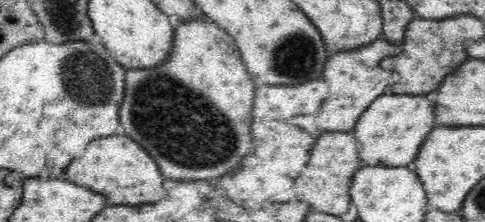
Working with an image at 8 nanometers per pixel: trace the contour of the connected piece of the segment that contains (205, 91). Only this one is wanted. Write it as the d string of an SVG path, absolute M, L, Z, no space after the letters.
M197 19L197 21L179 21L174 22L174 40L171 51L168 53L166 60L151 69L128 69L125 72L125 93L120 105L119 117L120 123L125 129L125 133L137 141L143 149L147 149L147 153L151 153L151 157L155 157L161 173L169 179L177 181L201 181L219 178L227 172L233 171L237 164L253 149L253 136L251 131L251 117L254 100L254 93L257 86L251 75L247 71L245 63L243 63L239 48L235 40L224 29L221 29L215 22L208 19Z

